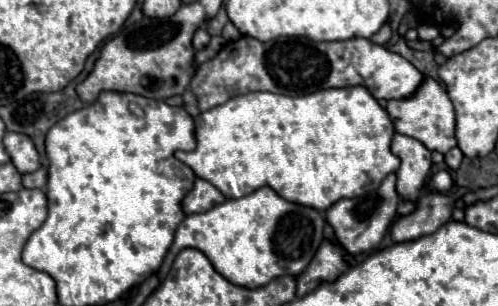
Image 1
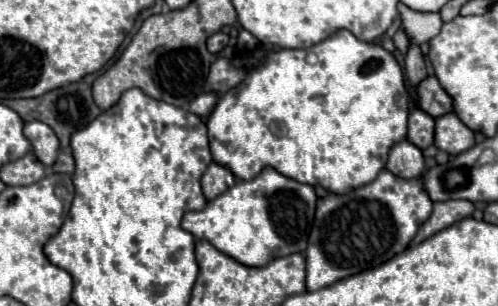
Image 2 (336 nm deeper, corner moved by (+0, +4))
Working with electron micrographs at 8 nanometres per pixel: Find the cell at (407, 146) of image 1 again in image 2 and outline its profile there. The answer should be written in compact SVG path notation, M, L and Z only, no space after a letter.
M415 108L409 114L407 140L411 140L415 146L419 146L423 150L433 144L433 136L435 136L435 118L427 116L427 112L423 112L421 108Z

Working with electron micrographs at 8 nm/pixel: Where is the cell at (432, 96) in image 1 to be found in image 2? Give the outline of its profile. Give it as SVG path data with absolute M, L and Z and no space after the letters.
M445 114L435 120L435 146L457 156L475 146L475 132L467 128L455 114Z

